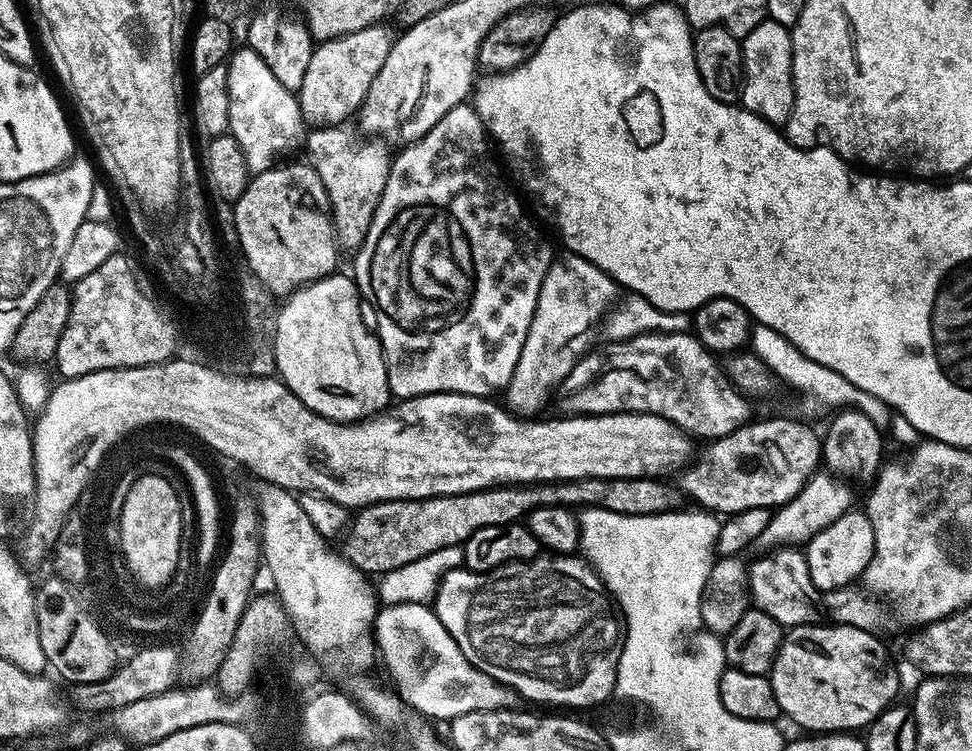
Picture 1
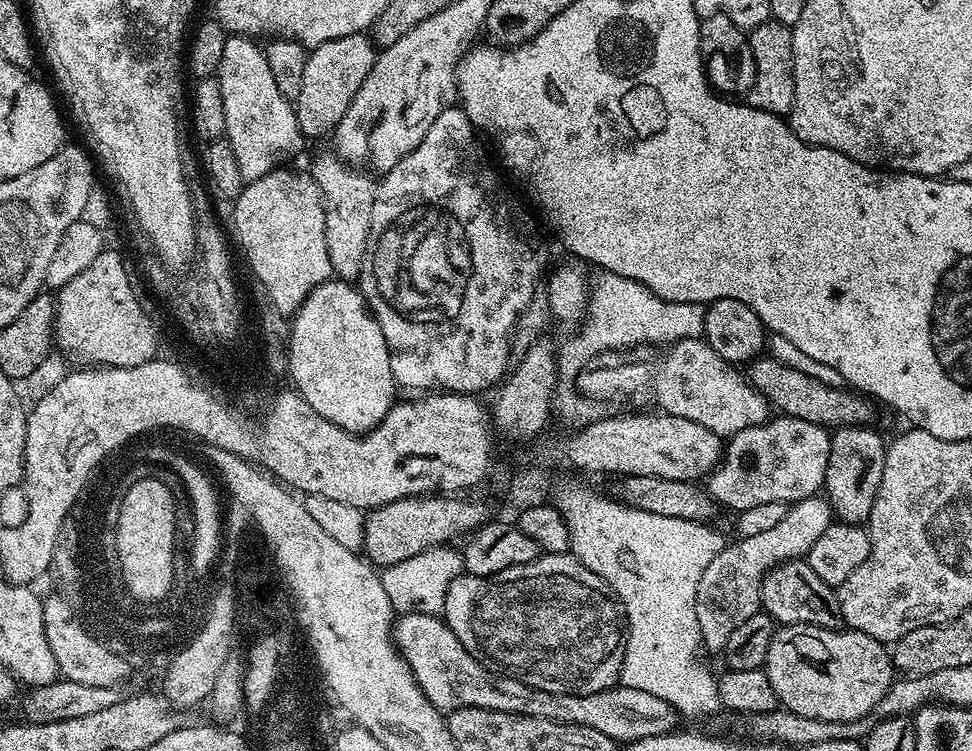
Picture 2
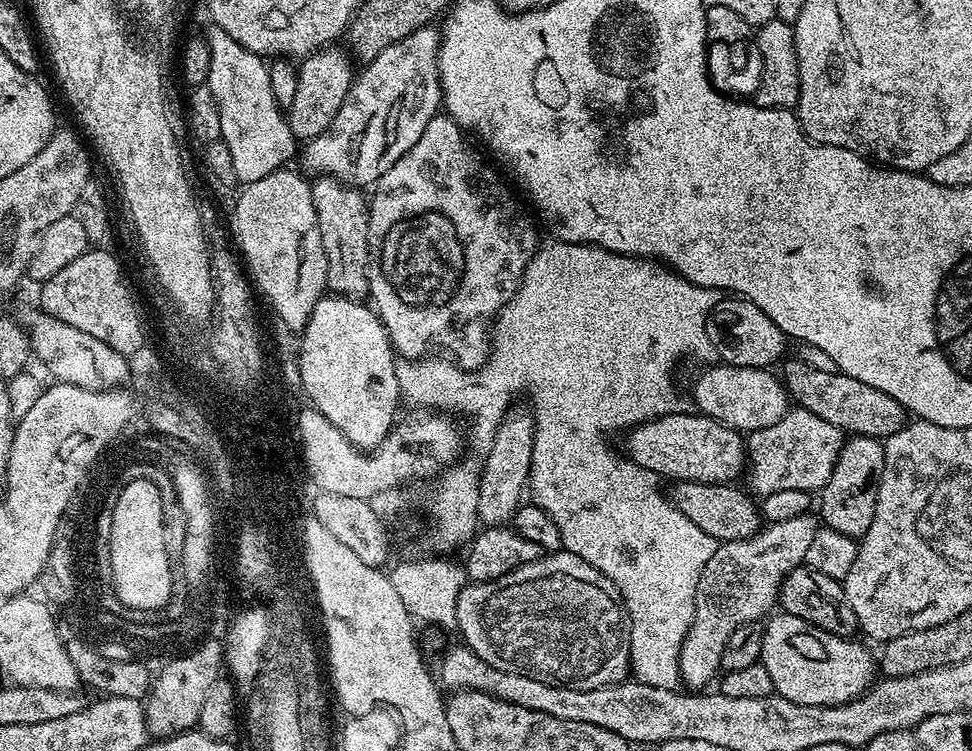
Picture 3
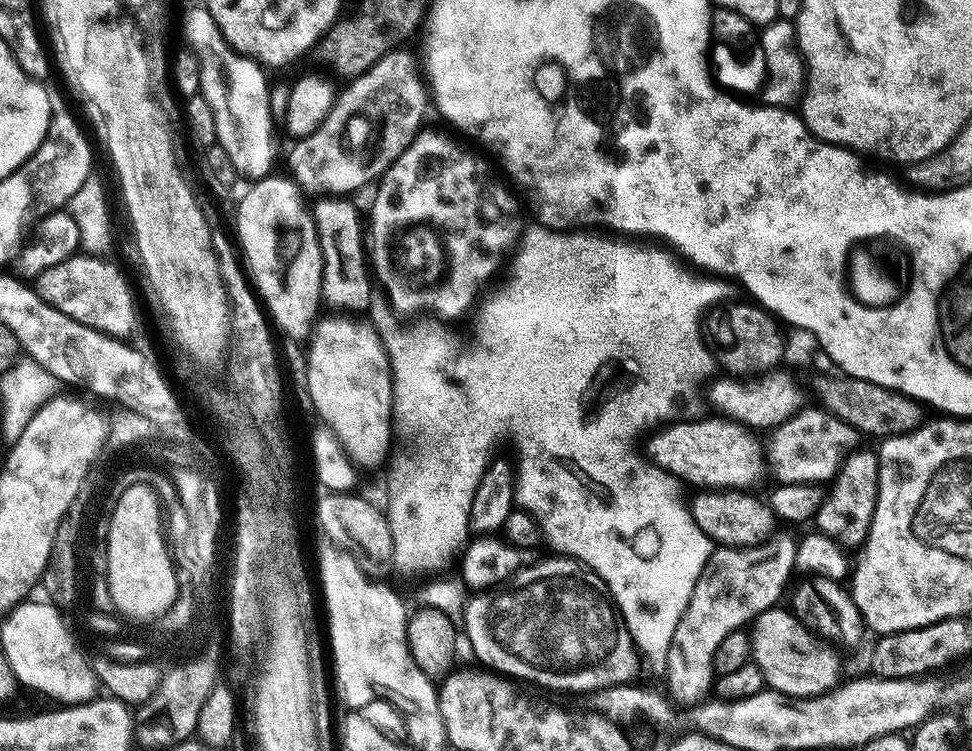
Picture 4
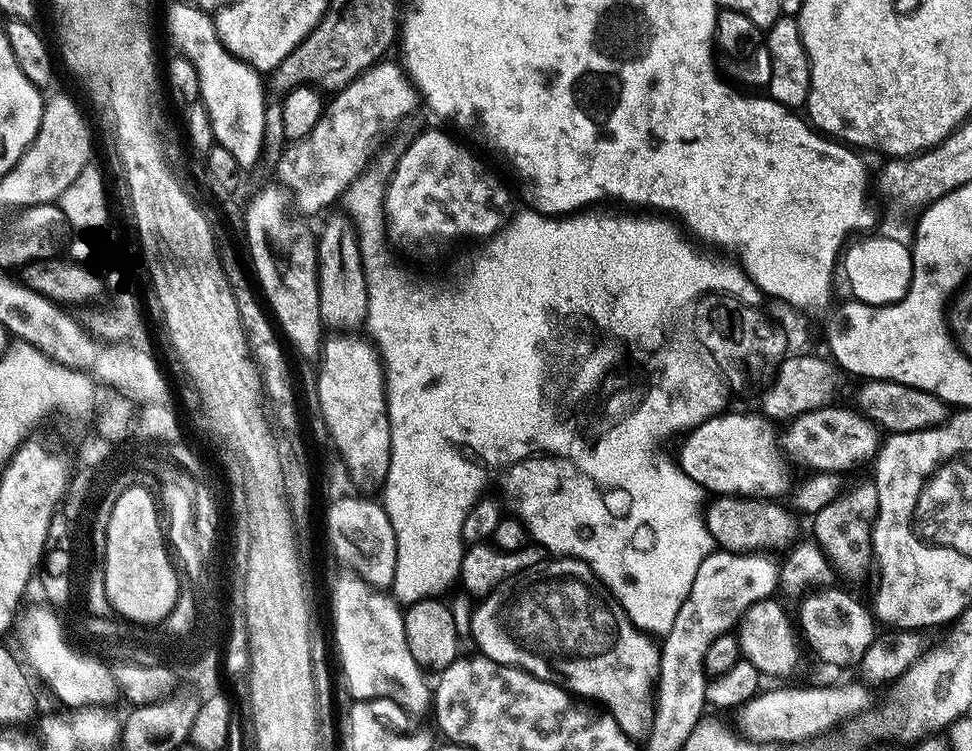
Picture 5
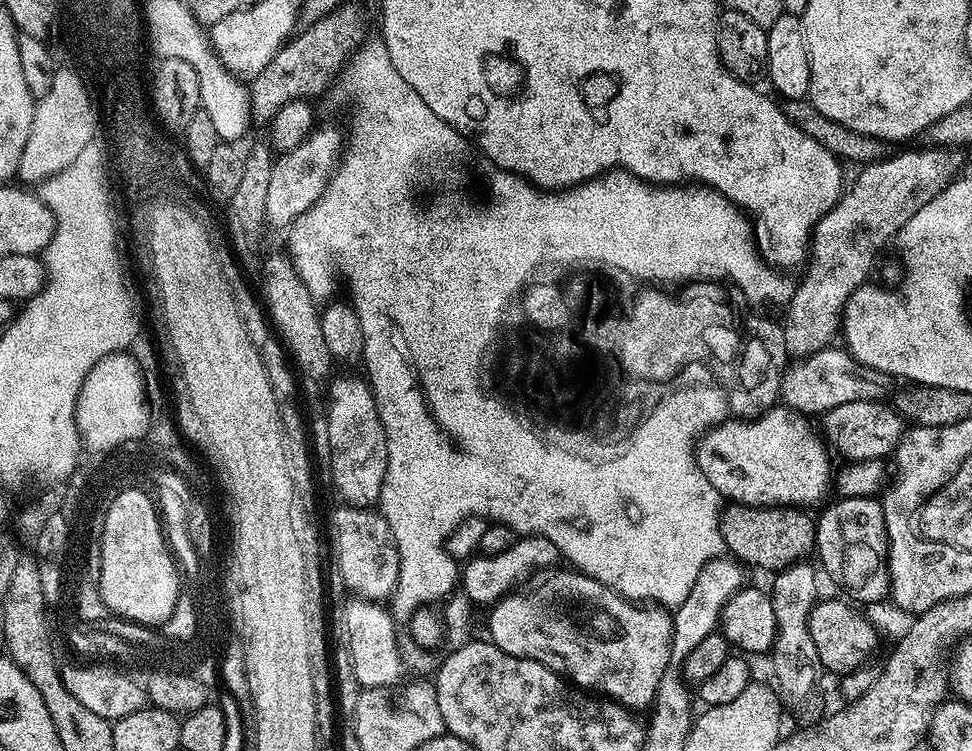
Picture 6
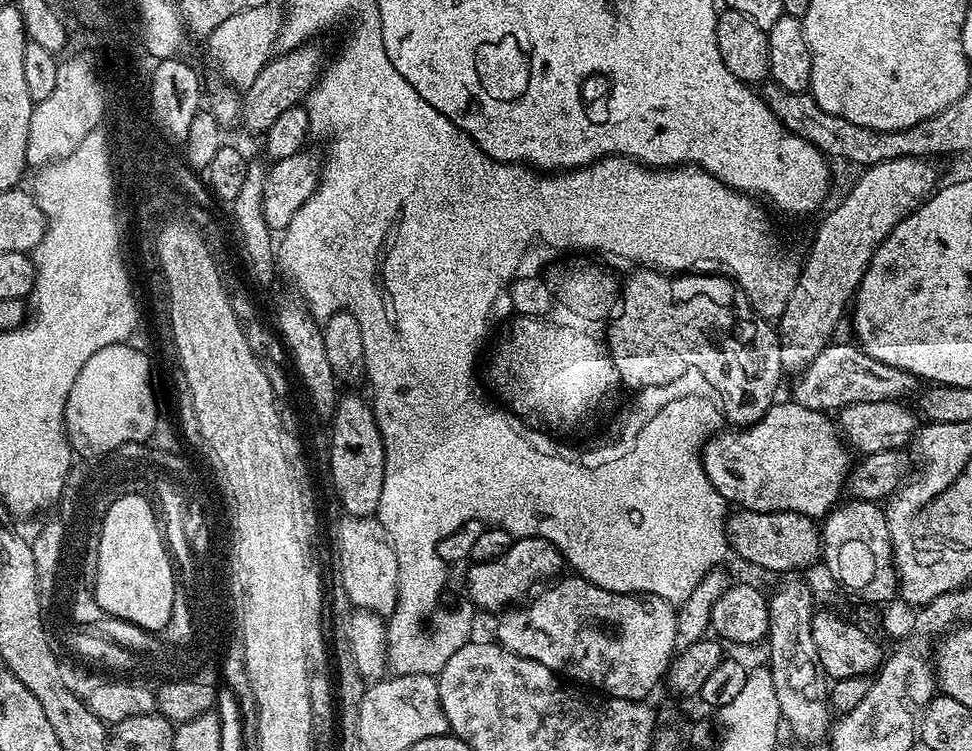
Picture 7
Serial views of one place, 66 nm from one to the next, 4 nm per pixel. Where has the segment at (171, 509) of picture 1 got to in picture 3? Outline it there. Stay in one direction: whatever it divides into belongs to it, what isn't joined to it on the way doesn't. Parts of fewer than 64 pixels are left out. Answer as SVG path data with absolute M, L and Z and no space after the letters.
M146 481L126 485L114 506L109 538L111 587L123 607L137 612L154 613L173 596L174 570L168 561L168 544L164 541L164 506L166 500L160 496L157 486Z

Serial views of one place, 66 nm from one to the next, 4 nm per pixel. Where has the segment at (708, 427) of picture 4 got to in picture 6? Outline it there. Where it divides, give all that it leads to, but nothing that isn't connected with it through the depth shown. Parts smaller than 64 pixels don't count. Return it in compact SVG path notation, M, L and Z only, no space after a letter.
M783 406L771 408L755 418L729 418L700 437L696 445L696 467L704 480L710 482L710 486L718 490L725 501L753 504L759 508L808 506L804 504L812 504L820 499L830 486L829 449L818 437L817 431L815 434L808 425L808 420L805 413Z

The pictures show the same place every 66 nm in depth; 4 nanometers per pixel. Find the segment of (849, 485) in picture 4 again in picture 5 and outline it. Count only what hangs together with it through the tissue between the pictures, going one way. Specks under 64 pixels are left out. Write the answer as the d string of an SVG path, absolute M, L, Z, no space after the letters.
M875 483L860 484L857 488L849 487L828 506L814 516L811 521L812 532L815 543L820 545L825 556L832 564L832 571L837 577L841 576L844 580L856 584L859 580L864 580L868 576L868 571L873 571L874 557L872 555L872 527L876 524L876 515L878 514L878 490Z

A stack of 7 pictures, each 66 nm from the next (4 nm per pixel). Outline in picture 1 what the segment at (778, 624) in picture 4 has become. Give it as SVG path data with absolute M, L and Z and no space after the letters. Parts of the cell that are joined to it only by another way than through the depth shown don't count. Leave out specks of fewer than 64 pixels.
M832 622L829 625L829 628L824 628L825 625L823 623L799 624L796 628L787 629L784 633L784 640L780 644L780 649L776 655L776 660L772 663L770 673L770 679L774 686L774 698L778 698L778 706L780 707L781 713L785 717L789 716L798 727L805 728L803 731L808 734L848 734L853 730L867 729L868 725L875 722L887 708L893 707L895 700L892 699L895 698L896 691L900 688L900 676L896 673L896 664L892 661L892 656L888 653L887 646L880 641L883 639L877 633L858 630L849 624Z

